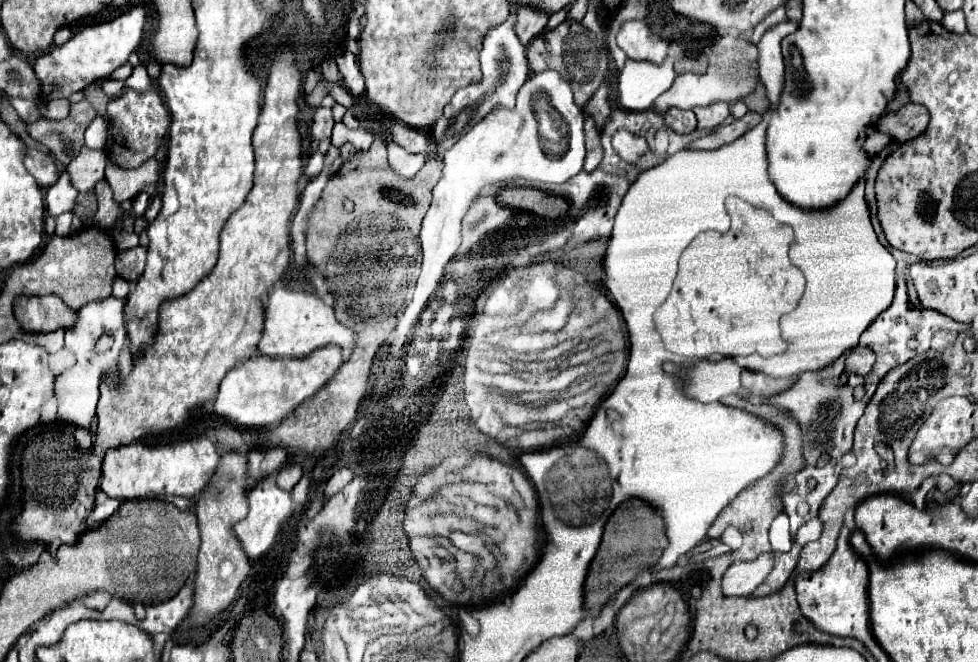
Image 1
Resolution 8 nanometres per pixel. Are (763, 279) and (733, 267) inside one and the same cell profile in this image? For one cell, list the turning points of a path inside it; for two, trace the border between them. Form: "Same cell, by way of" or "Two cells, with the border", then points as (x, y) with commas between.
Same cell, by way of (749, 283)

